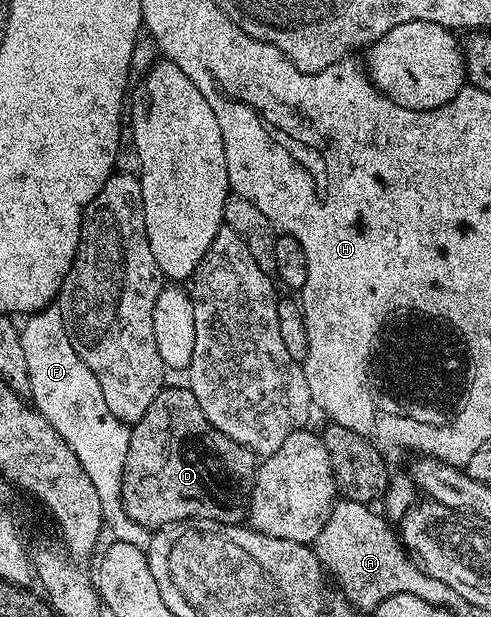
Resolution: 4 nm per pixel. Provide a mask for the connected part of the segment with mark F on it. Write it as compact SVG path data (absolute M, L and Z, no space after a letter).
M50 304L44 310L28 315L24 322L20 332L23 356L27 359L28 395L47 424L67 440L79 464L83 464L83 472L87 472L103 508L104 537L109 542L148 547L150 531L131 520L127 508L121 503L123 464L127 464L130 427L111 416L111 408L107 408L107 400L103 400L103 388L99 388L95 372L83 364L73 339L69 337L60 306Z

